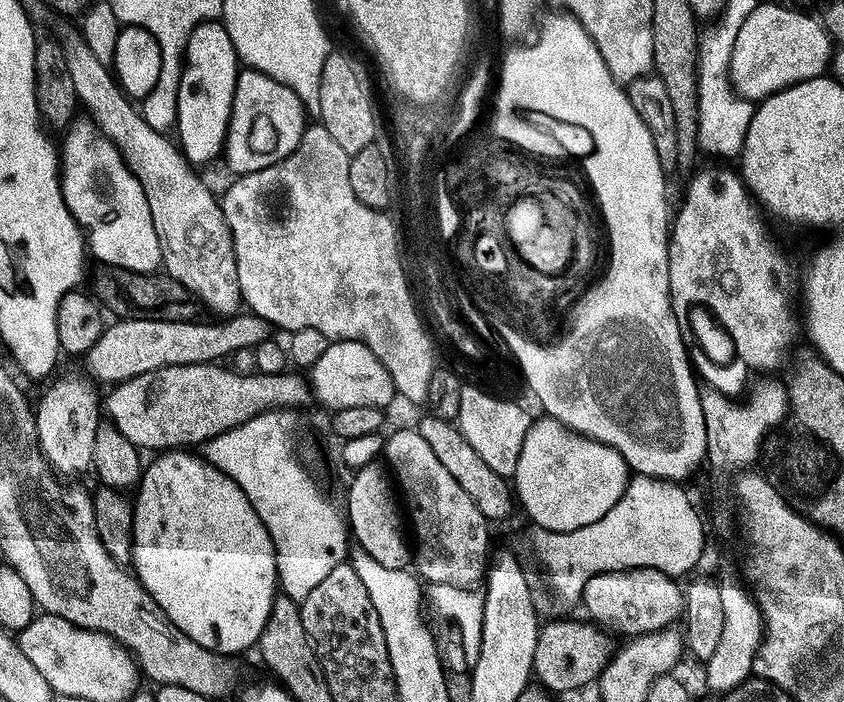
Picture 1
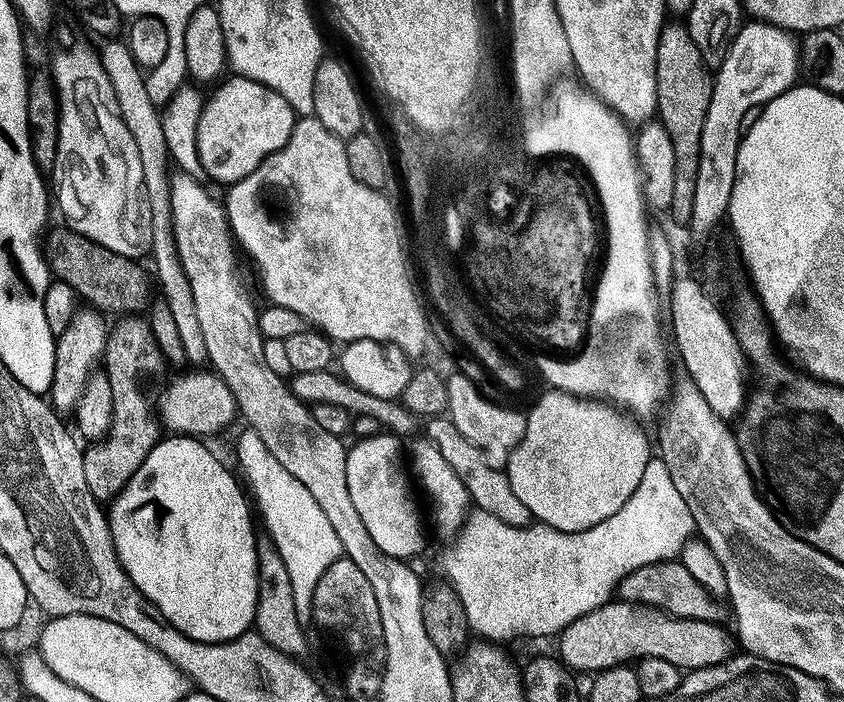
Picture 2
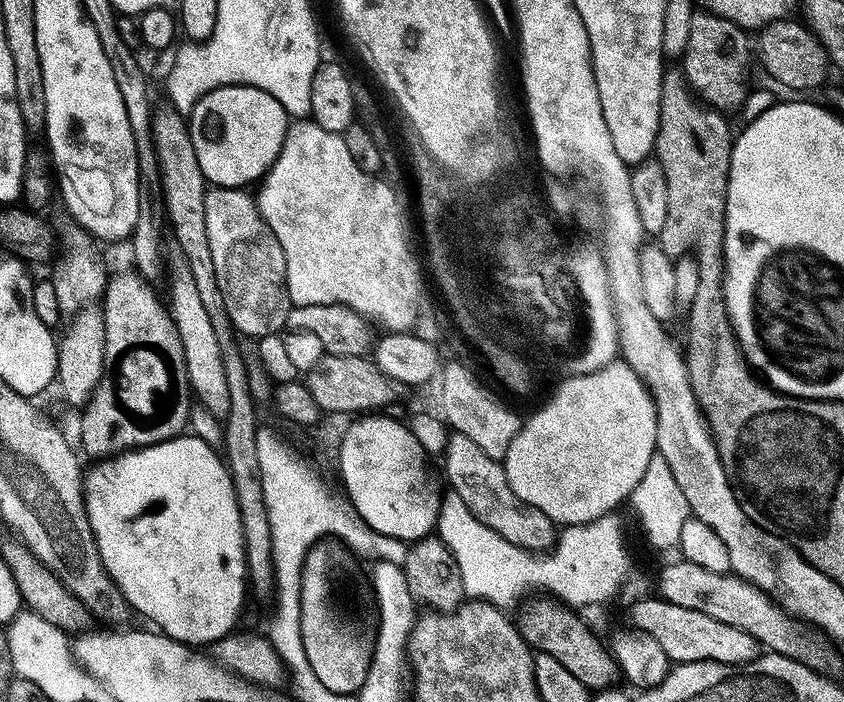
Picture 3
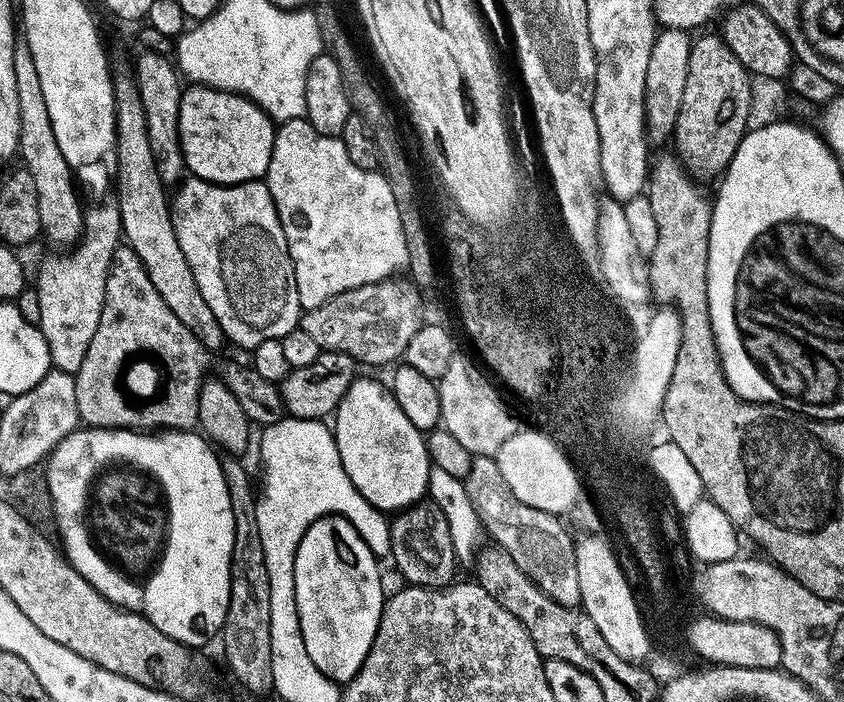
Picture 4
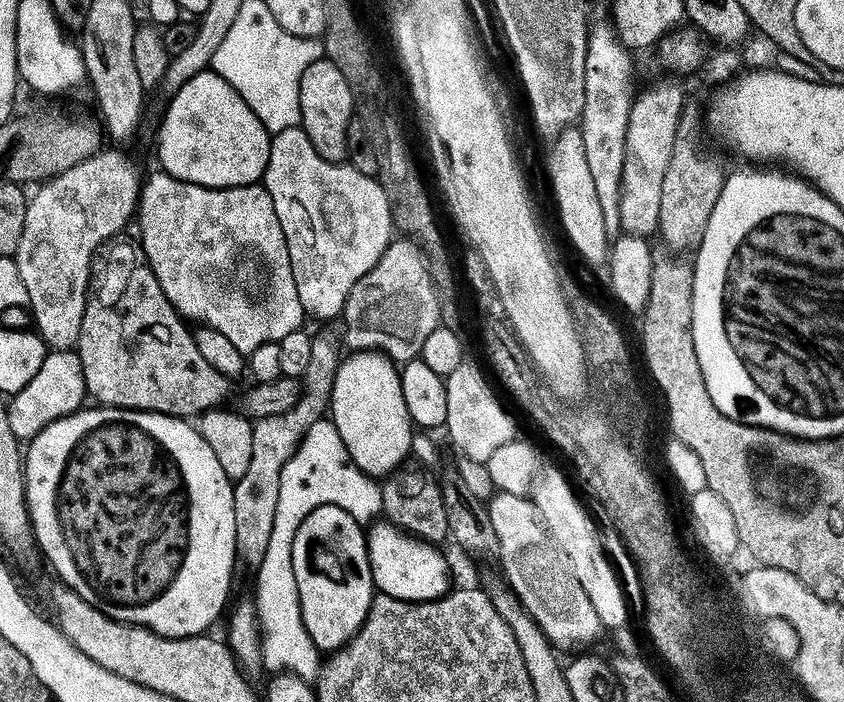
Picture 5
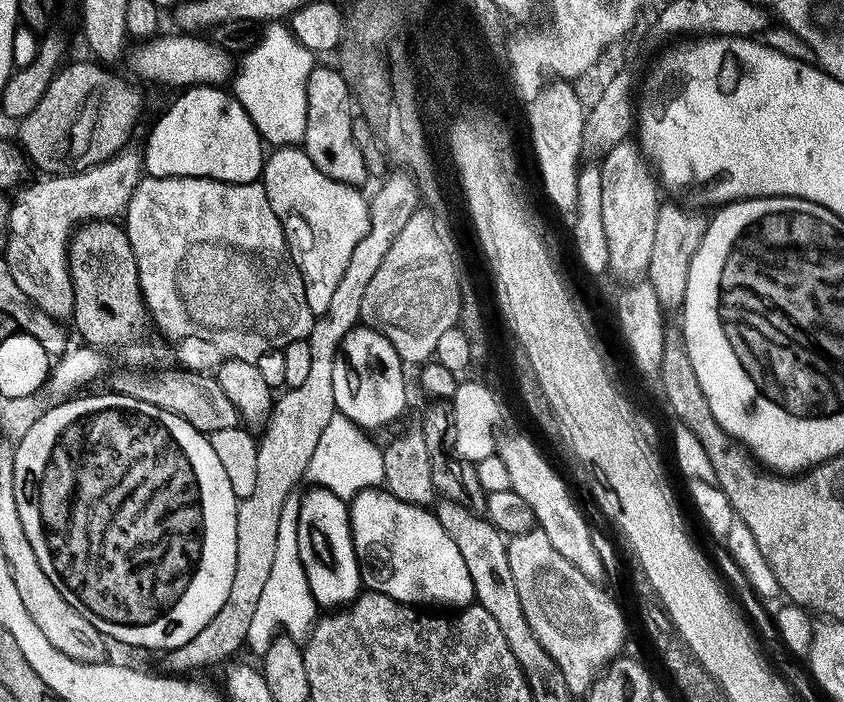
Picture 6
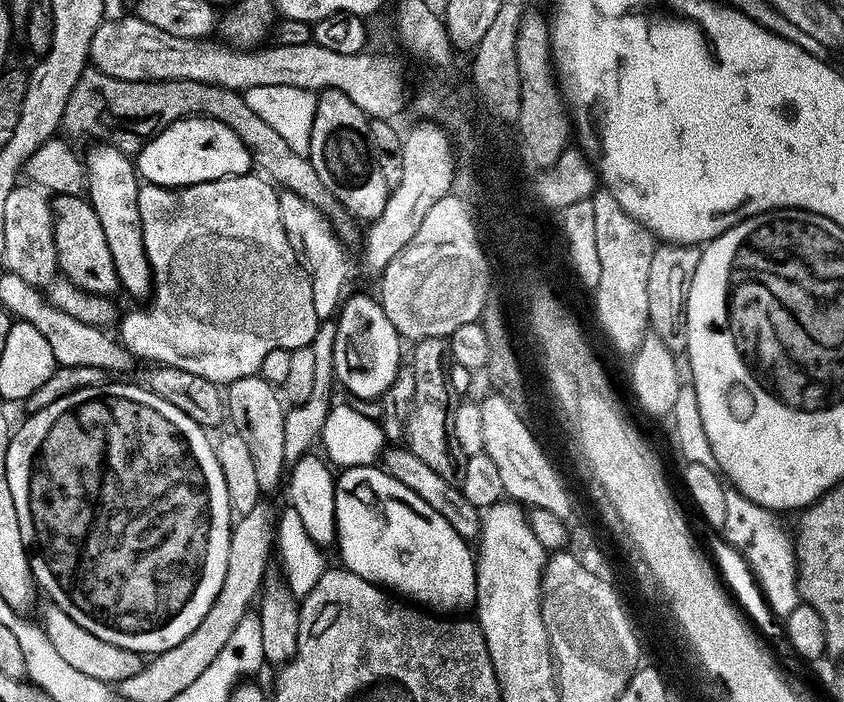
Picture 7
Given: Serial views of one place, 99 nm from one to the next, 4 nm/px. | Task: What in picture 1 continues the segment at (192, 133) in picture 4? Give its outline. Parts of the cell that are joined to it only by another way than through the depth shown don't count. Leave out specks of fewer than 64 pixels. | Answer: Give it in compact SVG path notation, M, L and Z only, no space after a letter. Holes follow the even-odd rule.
M245 67L237 71L234 102L230 110L228 133L224 139L222 160L236 176L245 176L284 160L298 146L306 127L306 113L298 94L282 82Z

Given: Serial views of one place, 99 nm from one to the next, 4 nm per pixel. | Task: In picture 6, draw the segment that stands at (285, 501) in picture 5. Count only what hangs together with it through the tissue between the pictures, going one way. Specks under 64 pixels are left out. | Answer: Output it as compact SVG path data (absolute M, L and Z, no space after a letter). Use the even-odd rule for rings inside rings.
M339 414L330 418L326 430L322 430L322 438L318 438L318 447L310 458L307 483L318 488L328 488L343 498L357 496L365 488L381 487L384 483L384 453L381 445L376 445L368 436L371 435L354 422L350 422L350 418ZM296 498L282 506L282 522L278 522L278 551L274 553L270 578L266 581L262 599L258 601L254 618L250 621L247 651L263 654L280 633L292 636L296 641L303 641L318 619L320 607L310 590L298 550L299 508L300 500Z

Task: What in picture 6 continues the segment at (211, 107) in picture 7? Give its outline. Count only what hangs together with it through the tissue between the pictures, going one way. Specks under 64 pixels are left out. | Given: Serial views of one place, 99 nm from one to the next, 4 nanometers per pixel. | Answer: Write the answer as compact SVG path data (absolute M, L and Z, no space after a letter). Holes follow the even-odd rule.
M89 61L76 62L69 67L63 65L53 76L38 106L19 121L19 147L35 169L38 167L44 171L41 173L65 175L70 171L84 171L108 161L129 145L127 143L142 114L142 96L124 79L110 73L112 71L105 65Z

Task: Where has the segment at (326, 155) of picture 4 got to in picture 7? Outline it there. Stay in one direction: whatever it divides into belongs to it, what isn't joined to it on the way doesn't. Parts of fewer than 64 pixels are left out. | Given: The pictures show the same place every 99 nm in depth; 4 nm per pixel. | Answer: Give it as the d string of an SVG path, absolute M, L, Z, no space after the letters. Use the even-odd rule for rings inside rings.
M287 190L281 191L280 209L282 224L290 238L292 248L310 278L314 294L314 314L318 314L321 322L331 321L342 304L342 297L345 295L344 283L348 280L348 260L344 257L345 245L341 243L328 217L298 194Z

